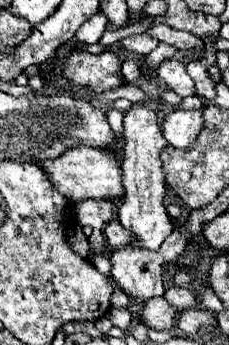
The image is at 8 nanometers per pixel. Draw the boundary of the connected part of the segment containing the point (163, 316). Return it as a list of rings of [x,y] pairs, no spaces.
[[[153,297],[145,303],[141,319],[149,329],[171,329],[177,323],[177,309],[171,307],[163,297]]]

